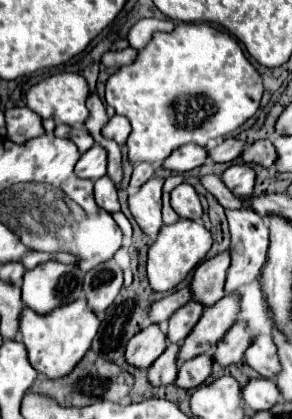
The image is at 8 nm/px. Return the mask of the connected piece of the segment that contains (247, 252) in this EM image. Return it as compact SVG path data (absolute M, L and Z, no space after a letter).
M248 208L226 209L225 214L230 226L230 268L226 278L226 292L232 292L256 280L268 250L268 228L264 226L262 218L256 212L250 212Z

